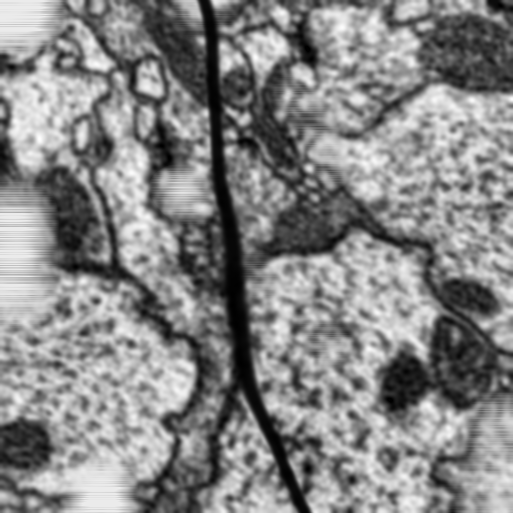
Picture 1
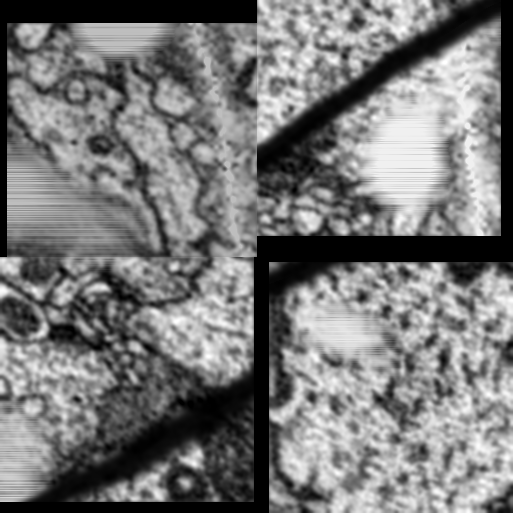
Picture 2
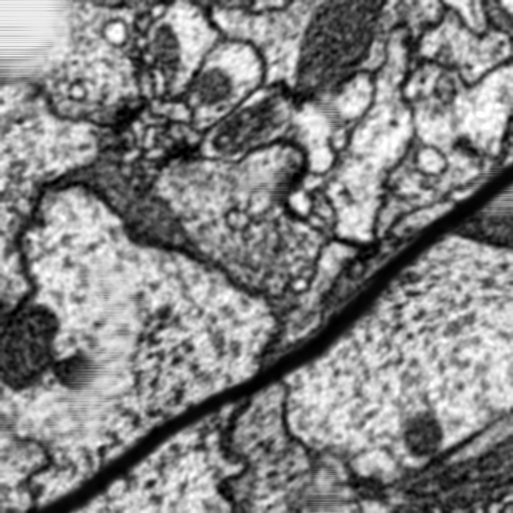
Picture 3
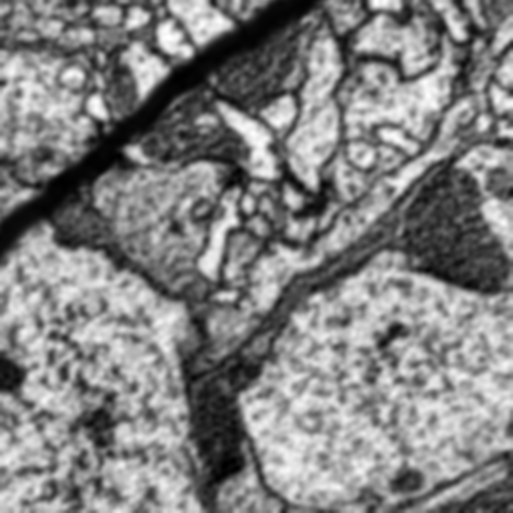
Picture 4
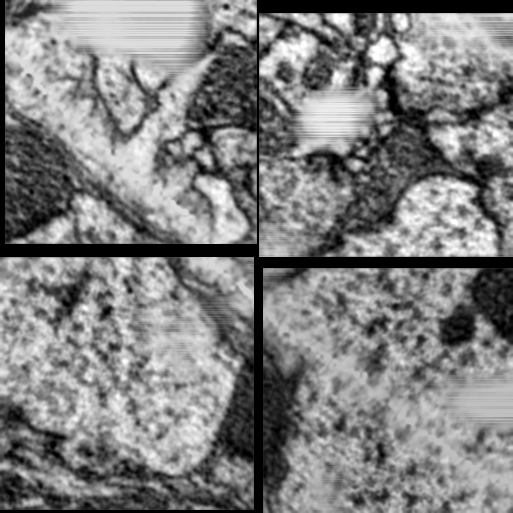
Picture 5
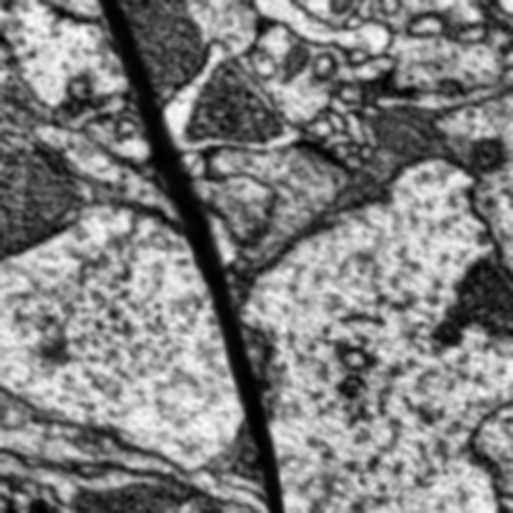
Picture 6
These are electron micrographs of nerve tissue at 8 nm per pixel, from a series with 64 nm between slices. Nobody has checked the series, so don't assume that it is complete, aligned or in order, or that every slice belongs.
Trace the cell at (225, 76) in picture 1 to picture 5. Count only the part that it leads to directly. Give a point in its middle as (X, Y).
(320, 79)

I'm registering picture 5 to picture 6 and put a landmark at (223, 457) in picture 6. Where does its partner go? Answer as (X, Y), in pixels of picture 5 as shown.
(204, 463)

